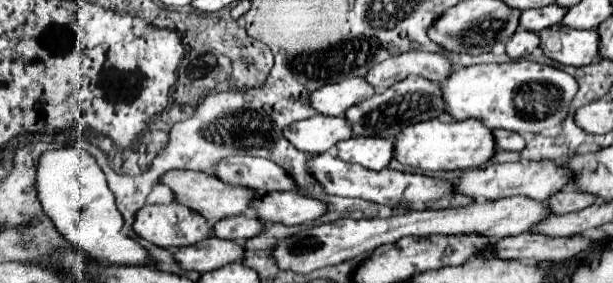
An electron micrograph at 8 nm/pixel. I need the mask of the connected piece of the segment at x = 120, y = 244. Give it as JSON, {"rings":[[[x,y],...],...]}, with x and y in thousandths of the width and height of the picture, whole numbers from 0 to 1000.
{"rings":[[[103,519],[67,541],[60,569],[60,696],[90,809],[122,873],[181,936],[243,936],[240,887],[201,816],[188,689],[155,555],[135,519]]]}

